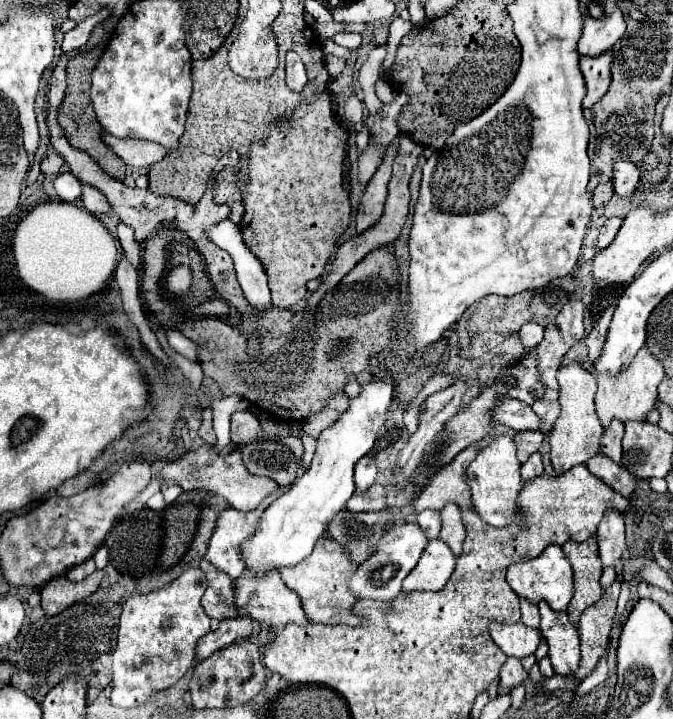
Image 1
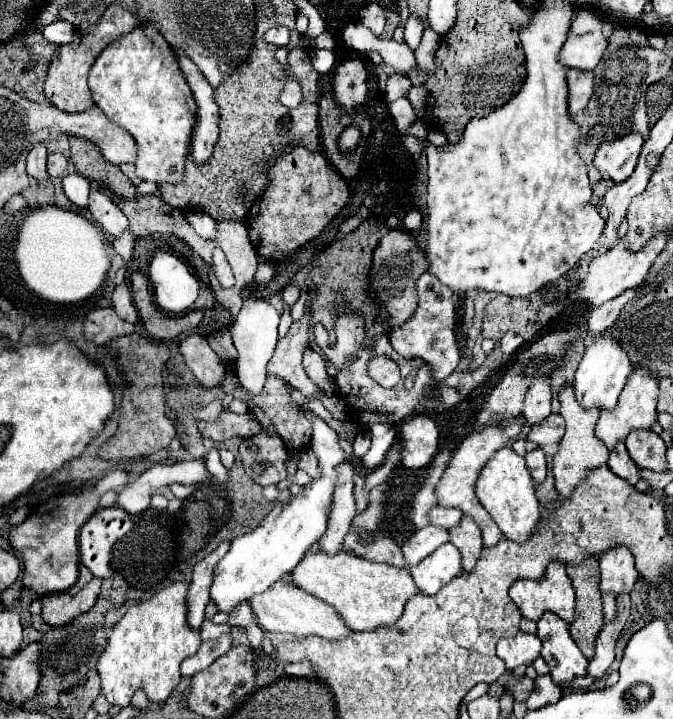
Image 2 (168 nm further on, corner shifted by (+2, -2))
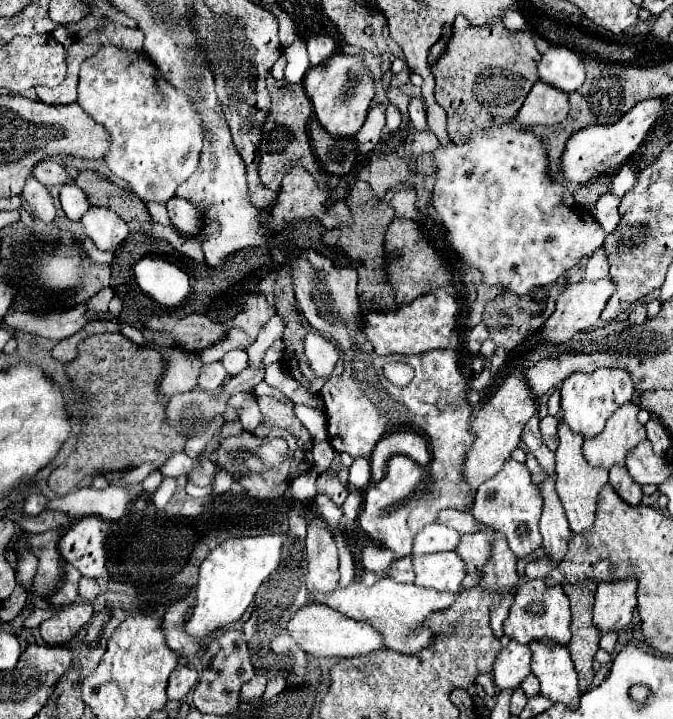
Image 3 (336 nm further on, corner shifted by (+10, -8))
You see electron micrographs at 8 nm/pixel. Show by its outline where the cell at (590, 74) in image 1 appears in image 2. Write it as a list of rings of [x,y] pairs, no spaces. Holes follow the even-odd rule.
[[[572,68],[572,70],[566,70],[566,82],[568,82],[568,112],[576,114],[586,108],[592,96],[594,74]]]

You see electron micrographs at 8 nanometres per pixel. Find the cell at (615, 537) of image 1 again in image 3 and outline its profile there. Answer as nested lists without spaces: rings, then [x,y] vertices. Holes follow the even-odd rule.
[[[634,576],[598,582],[594,594],[594,620],[600,632],[618,632],[630,624],[636,606],[636,584],[638,580]]]

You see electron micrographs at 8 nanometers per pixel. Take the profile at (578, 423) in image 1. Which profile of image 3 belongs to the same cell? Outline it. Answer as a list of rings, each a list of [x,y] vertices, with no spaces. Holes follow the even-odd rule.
[[[564,420],[558,422],[558,436],[560,436],[560,444],[556,450],[556,472],[558,472],[556,492],[566,510],[572,532],[584,532],[584,530],[592,528],[598,492],[608,482],[608,472],[606,472],[606,468],[594,468],[586,462],[586,458],[582,454],[584,436],[572,432]]]

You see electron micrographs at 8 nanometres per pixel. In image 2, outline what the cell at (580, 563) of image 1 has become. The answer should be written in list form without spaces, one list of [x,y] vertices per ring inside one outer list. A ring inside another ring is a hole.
[[[590,556],[586,558],[580,566],[572,566],[568,564],[566,566],[566,572],[572,580],[572,586],[576,590],[576,620],[570,624],[570,634],[574,638],[574,642],[578,644],[578,648],[584,652],[584,656],[588,660],[592,660],[594,656],[594,644],[596,644],[596,638],[598,638],[598,632],[602,630],[604,626],[604,620],[602,620],[602,596],[600,596],[600,570],[598,570],[598,558],[596,556]]]

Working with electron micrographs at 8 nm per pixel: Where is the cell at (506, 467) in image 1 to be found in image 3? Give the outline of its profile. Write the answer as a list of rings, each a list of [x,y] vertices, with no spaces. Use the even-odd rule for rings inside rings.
[[[506,460],[502,470],[492,478],[488,478],[478,488],[472,504],[472,516],[482,524],[494,526],[500,532],[504,532],[516,558],[526,558],[532,550],[536,550],[542,544],[542,536],[538,530],[540,514],[542,514],[542,496],[538,488],[532,484],[528,468],[516,460]]]

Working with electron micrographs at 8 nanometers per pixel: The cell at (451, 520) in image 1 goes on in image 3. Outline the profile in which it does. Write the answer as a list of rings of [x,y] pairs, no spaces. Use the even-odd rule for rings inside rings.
[[[482,532],[464,534],[460,538],[460,544],[456,546],[456,552],[466,564],[466,576],[462,580],[462,586],[470,588],[478,582],[478,578],[482,576],[482,566],[490,558],[488,556],[488,536],[484,536]]]

